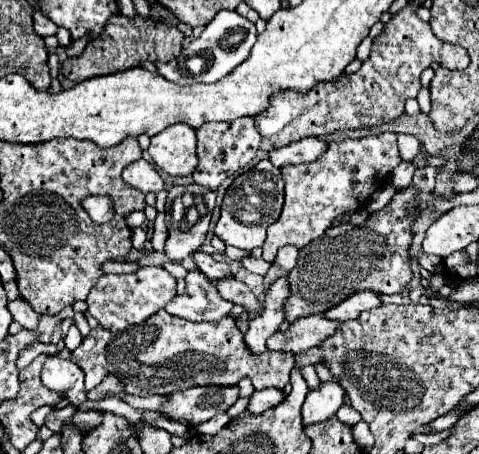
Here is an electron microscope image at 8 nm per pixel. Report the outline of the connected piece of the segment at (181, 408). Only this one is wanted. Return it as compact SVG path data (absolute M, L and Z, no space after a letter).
M192 386L172 392L158 412L170 420L196 426L226 412L238 400L238 386Z

